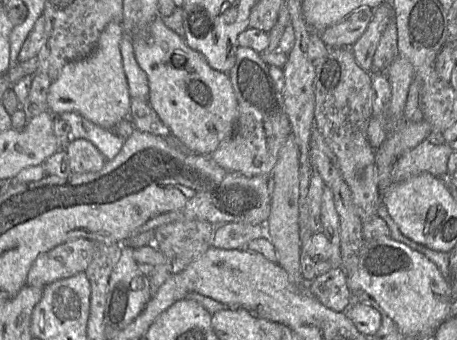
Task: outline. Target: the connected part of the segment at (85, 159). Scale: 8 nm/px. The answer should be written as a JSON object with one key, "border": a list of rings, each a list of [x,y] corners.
{"border":[[[85,139],[71,140],[65,148],[71,173],[97,172],[107,160],[90,141]]]}

